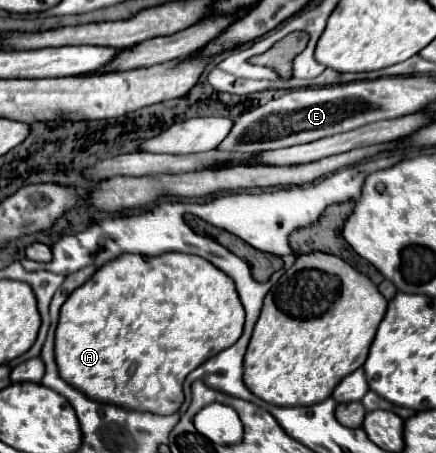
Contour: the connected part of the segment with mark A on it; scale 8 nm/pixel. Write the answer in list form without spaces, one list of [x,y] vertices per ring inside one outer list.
[[[122,253],[102,265],[60,309],[56,329],[60,377],[100,403],[112,403],[130,411],[172,415],[184,403],[182,383],[190,371],[212,355],[238,341],[244,327],[244,307],[234,281],[210,261],[186,253],[162,253],[156,257]]]

